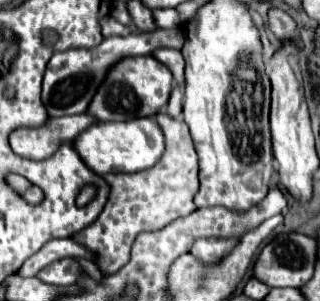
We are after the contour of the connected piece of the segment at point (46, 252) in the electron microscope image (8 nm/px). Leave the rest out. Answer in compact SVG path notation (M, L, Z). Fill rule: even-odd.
M65 238L65 240L51 240L47 242L39 252L35 252L23 266L19 269L17 274L21 274L23 278L27 276L33 276L37 274L41 268L49 266L51 262L55 260L61 260L61 258L87 258L87 260L93 260L93 256L89 256L91 252L85 250L83 246L79 246L75 240L71 238Z

